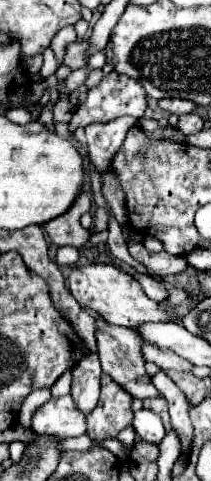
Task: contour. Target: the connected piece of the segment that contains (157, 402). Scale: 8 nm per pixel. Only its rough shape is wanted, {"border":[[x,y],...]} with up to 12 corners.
{"border":[[163,397],[145,399],[143,405],[163,419],[167,433],[171,431],[167,401]]}

